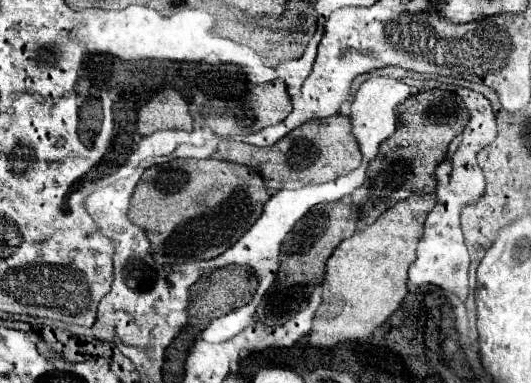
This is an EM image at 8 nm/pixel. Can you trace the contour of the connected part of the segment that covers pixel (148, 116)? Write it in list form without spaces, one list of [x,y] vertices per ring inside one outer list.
[[[164,89],[156,93],[138,111],[138,133],[150,135],[160,129],[184,129],[192,131],[192,117],[188,113],[188,103],[176,89]]]

